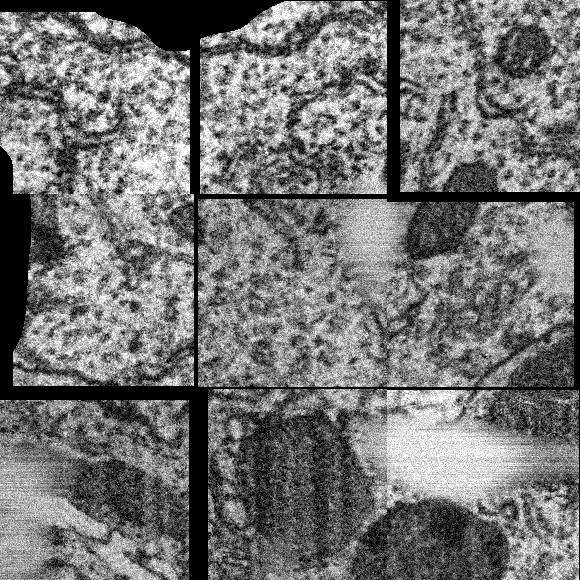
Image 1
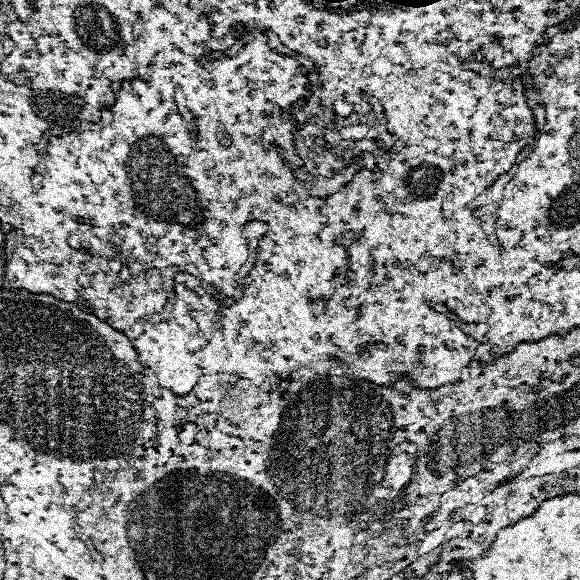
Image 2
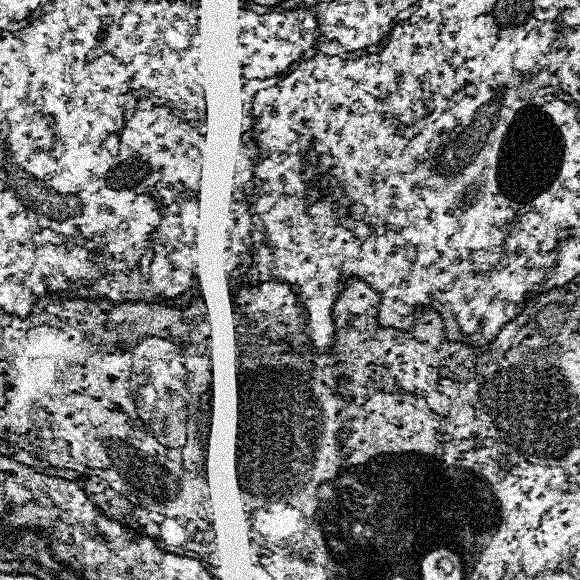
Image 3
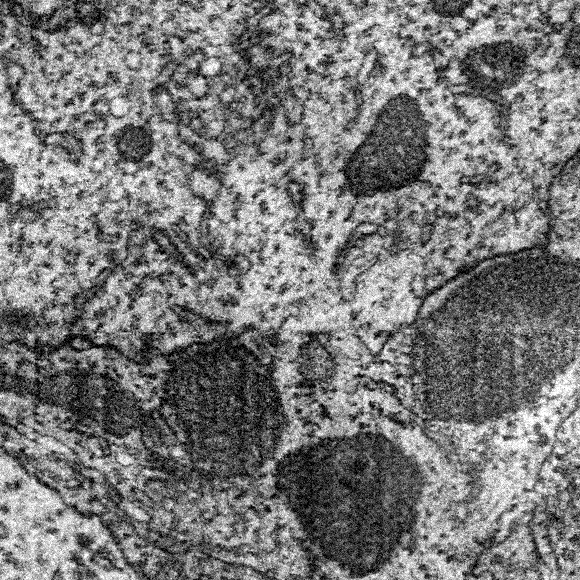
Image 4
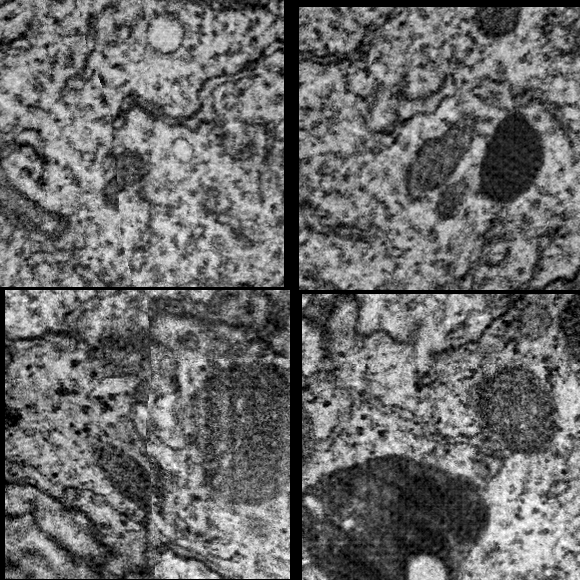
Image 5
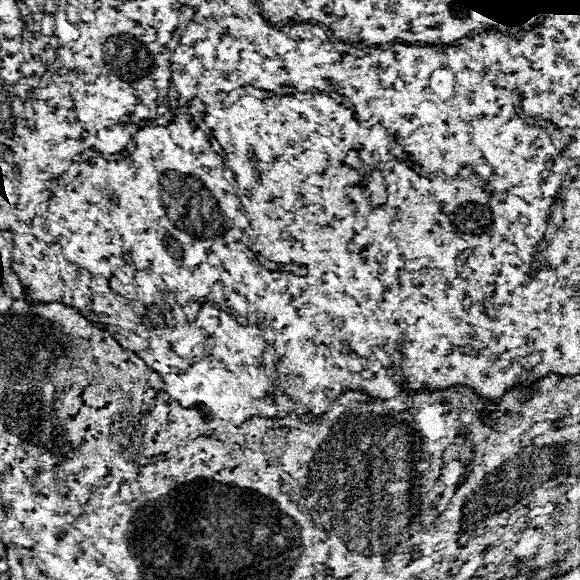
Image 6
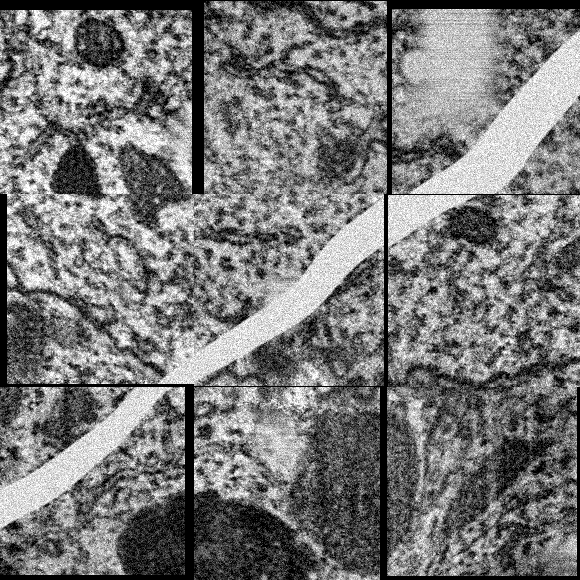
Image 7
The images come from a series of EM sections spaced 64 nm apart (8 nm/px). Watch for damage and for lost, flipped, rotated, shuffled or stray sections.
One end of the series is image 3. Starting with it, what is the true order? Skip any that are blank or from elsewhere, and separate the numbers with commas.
3, 5, 7, 6, 1, 2, 4

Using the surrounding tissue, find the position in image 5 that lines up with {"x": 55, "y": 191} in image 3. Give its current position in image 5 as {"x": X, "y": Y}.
{"x": 47, "y": 210}

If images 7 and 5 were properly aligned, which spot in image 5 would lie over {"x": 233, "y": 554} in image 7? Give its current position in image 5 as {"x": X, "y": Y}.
{"x": 371, "y": 514}

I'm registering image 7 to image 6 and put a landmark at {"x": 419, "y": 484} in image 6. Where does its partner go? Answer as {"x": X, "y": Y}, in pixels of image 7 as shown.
{"x": 411, "y": 485}

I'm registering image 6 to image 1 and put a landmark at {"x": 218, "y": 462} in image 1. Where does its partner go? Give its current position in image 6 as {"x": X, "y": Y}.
{"x": 449, "y": 456}

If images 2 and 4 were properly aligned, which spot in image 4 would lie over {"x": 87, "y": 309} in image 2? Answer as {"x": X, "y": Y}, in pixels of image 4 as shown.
{"x": 466, "y": 268}

